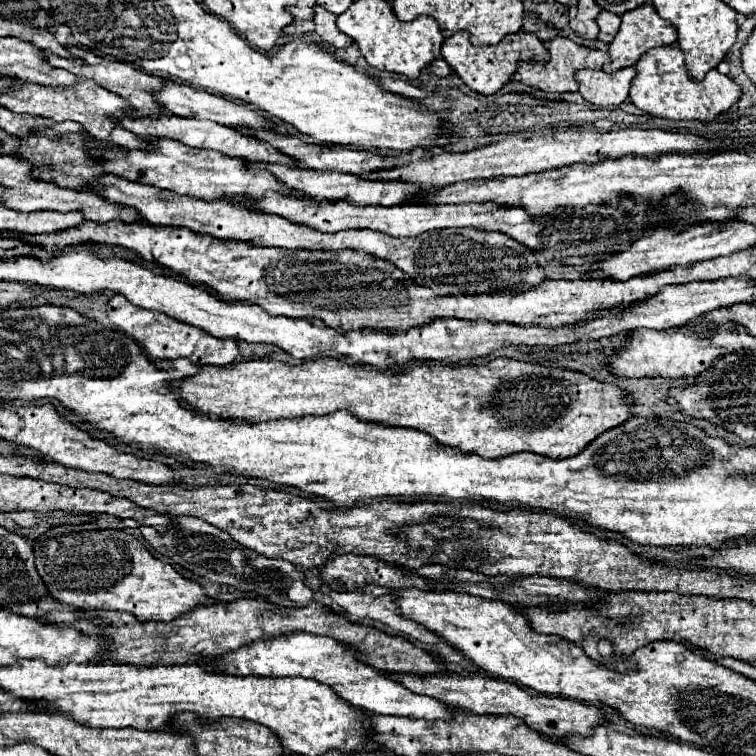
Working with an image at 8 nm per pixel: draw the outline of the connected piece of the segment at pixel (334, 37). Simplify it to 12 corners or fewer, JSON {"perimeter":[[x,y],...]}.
{"perimeter":[[318,6],[316,34],[334,48],[346,48],[352,38],[336,26],[336,16]]}

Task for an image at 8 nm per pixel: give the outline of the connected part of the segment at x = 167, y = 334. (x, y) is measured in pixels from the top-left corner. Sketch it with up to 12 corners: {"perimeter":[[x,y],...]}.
{"perimeter":[[122,294],[108,318],[152,358],[228,366],[238,356],[222,340]]}

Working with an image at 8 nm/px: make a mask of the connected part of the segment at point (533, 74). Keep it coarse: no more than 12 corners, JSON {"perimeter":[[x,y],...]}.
{"perimeter":[[556,36],[550,60],[520,62],[514,78],[574,92],[576,70],[600,70],[608,52]]}

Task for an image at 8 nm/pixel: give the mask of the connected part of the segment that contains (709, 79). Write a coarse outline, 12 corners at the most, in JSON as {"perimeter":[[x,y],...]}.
{"perimeter":[[676,44],[636,62],[630,100],[650,116],[714,120],[740,98],[716,68],[690,78]]}

